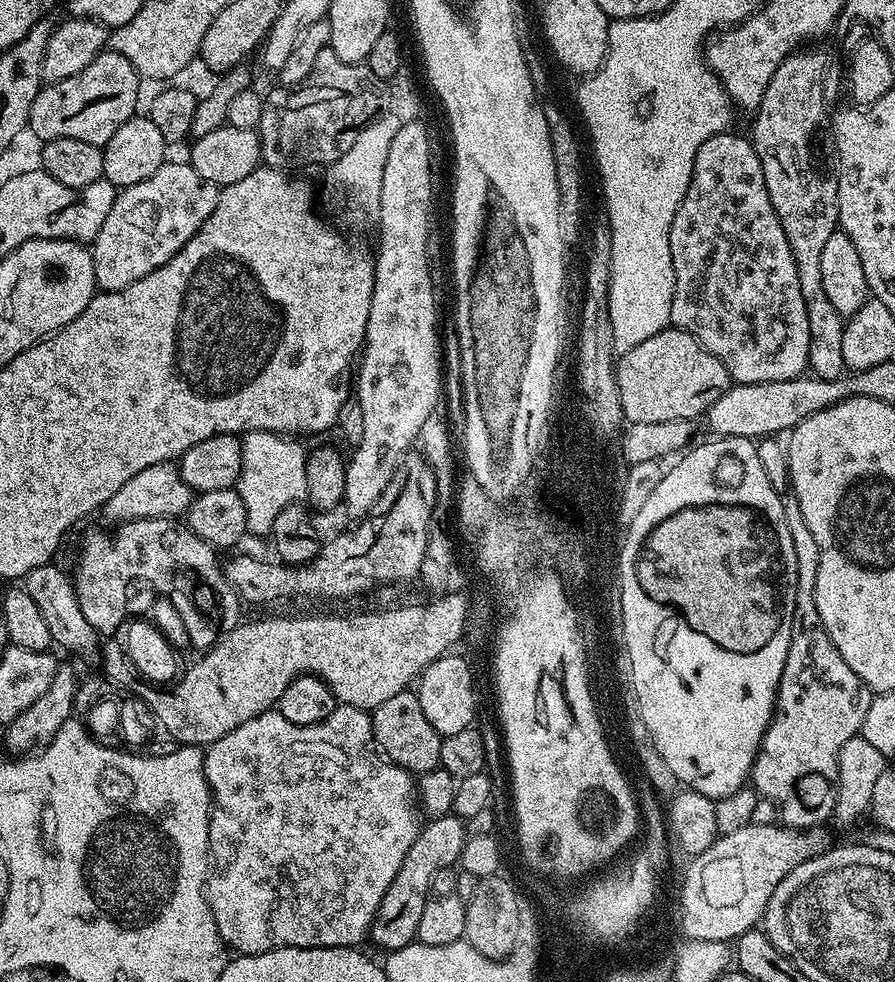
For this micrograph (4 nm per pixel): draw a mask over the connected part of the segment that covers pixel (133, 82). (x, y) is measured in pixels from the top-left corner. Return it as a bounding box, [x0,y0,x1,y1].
[28,50,142,145]

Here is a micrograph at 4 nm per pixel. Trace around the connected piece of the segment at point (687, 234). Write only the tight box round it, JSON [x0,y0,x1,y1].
[670,131,810,384]

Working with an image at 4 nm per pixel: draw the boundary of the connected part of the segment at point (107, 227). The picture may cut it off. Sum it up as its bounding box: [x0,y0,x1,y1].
[90,162,220,292]

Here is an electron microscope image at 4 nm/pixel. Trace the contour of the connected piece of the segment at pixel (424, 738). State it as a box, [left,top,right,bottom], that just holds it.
[371,690,442,774]

